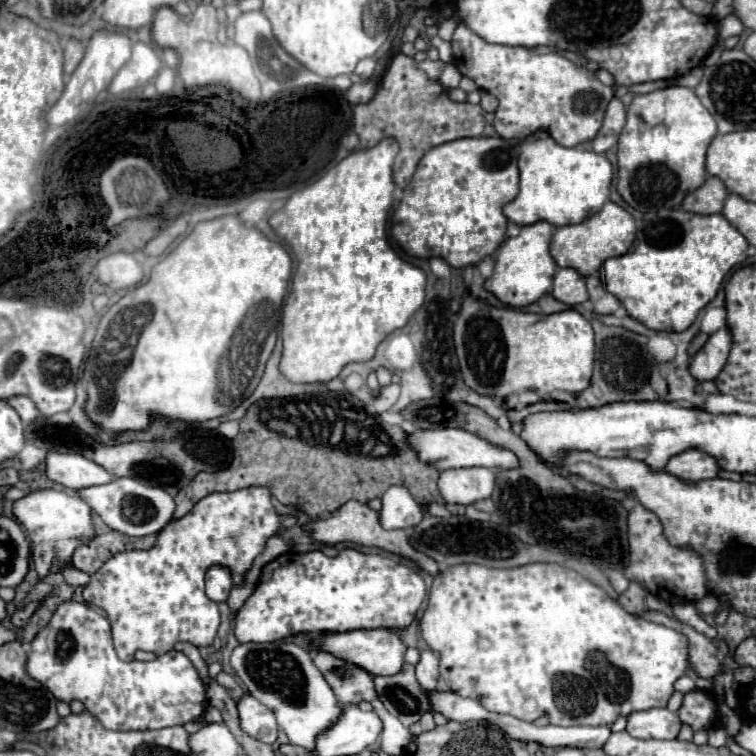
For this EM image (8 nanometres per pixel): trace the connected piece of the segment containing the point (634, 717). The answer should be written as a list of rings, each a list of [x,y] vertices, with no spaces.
[[[651,708],[647,712],[631,712],[627,716],[627,732],[643,740],[673,740],[677,738],[681,722],[677,714],[667,708]]]

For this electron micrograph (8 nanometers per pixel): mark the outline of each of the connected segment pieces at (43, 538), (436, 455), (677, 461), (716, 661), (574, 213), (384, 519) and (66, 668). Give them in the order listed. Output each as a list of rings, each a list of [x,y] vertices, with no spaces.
[[[35,490],[27,496],[13,502],[13,514],[17,522],[27,530],[33,546],[33,560],[35,570],[39,576],[47,576],[51,572],[51,560],[53,556],[59,556],[59,562],[63,566],[63,578],[69,584],[85,586],[89,582],[89,574],[83,574],[81,570],[75,570],[69,566],[73,550],[81,544],[79,538],[89,538],[93,534],[93,522],[91,522],[91,510],[89,506],[75,494],[65,490]]]
[[[443,428],[443,430],[415,430],[407,434],[407,444],[415,450],[419,460],[427,462],[429,466],[435,466],[437,470],[447,470],[447,468],[467,468],[467,466],[485,466],[485,468],[515,468],[519,466],[515,454],[509,450],[503,450],[499,446],[491,446],[483,442],[479,436],[465,432],[465,430],[453,430],[453,428]]]
[[[685,450],[673,456],[663,470],[681,480],[697,482],[705,478],[715,478],[719,472],[719,466],[711,456],[703,454],[701,450]]]
[[[643,612],[641,618],[651,620],[651,622],[659,622],[667,628],[673,628],[677,632],[681,632],[683,636],[687,636],[687,650],[689,650],[689,664],[691,668],[697,672],[697,676],[701,678],[713,678],[721,672],[721,664],[729,652],[725,640],[719,638],[707,638],[705,634],[699,634],[695,628],[679,622],[677,618],[665,616],[663,612]]]
[[[545,130],[527,136],[519,148],[521,188],[517,198],[503,208],[511,222],[519,226],[535,224],[539,220],[547,220],[553,226],[579,224],[591,214],[597,214],[609,200],[613,168],[605,154],[589,152],[585,146],[559,146]]]
[[[391,486],[383,494],[381,504],[383,506],[379,510],[379,520],[385,530],[411,528],[417,526],[423,518],[423,510],[411,498],[409,490],[403,490],[403,486]]]
[[[61,602],[49,624],[31,640],[27,674],[41,682],[57,700],[81,700],[107,730],[153,730],[195,722],[207,698],[191,660],[177,650],[151,662],[123,662],[115,654],[105,616],[85,602]]]

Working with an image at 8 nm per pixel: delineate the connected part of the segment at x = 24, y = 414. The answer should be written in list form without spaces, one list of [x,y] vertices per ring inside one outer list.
[[[13,396],[13,398],[7,400],[7,404],[11,408],[15,408],[15,412],[19,414],[19,418],[23,422],[31,422],[31,418],[39,418],[39,412],[35,410],[35,404],[27,396]]]

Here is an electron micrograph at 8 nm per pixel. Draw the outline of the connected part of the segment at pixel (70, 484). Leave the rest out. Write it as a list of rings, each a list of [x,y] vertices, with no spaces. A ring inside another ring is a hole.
[[[59,452],[47,454],[45,474],[49,480],[63,484],[69,490],[107,484],[113,480],[113,476],[107,474],[101,466],[95,466],[95,462],[87,462],[87,458],[79,458],[79,454],[59,454]]]

